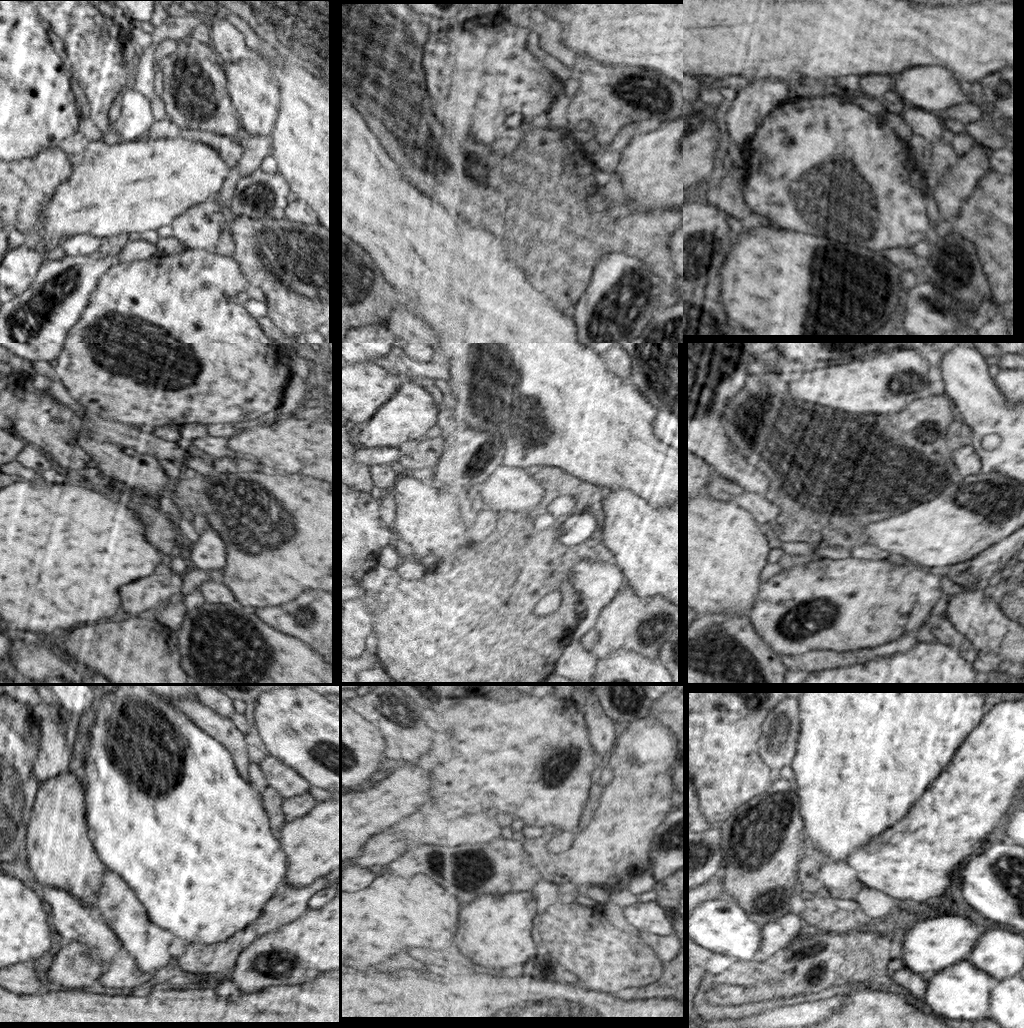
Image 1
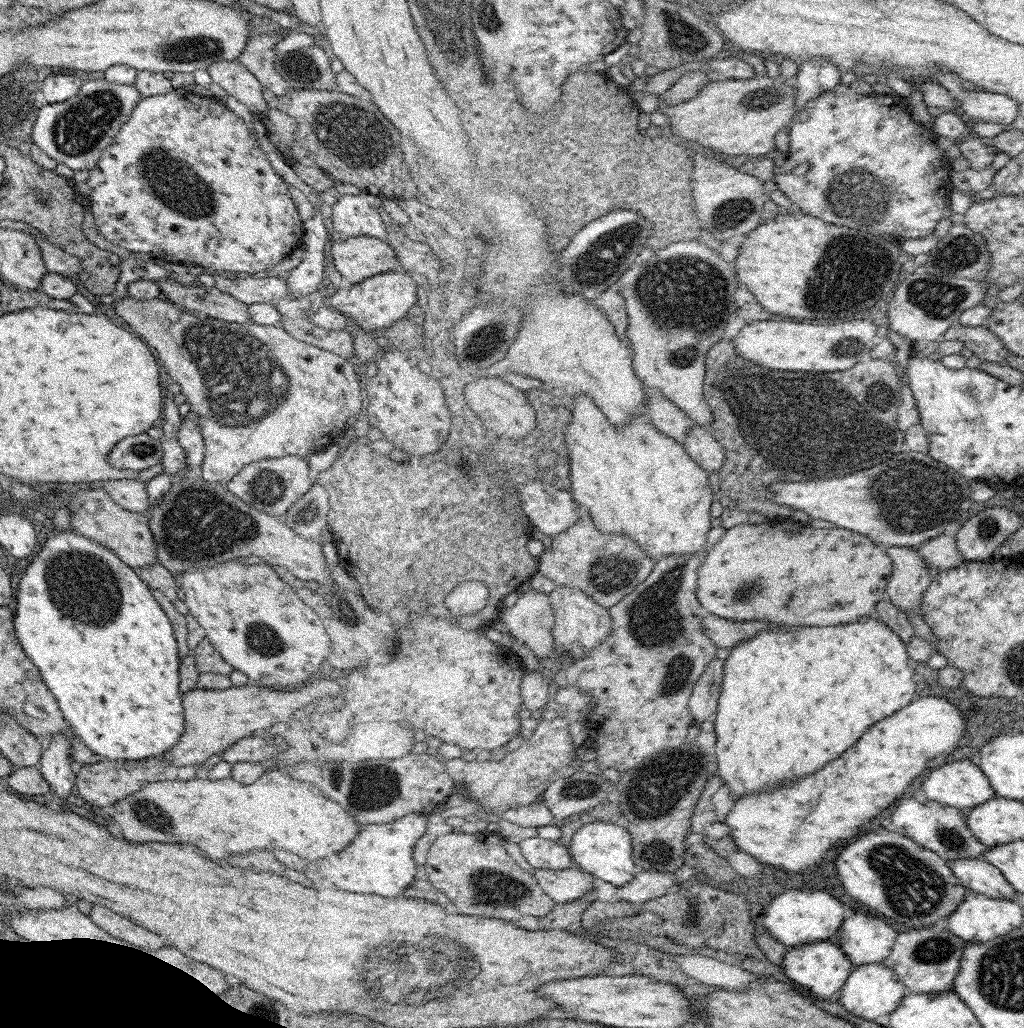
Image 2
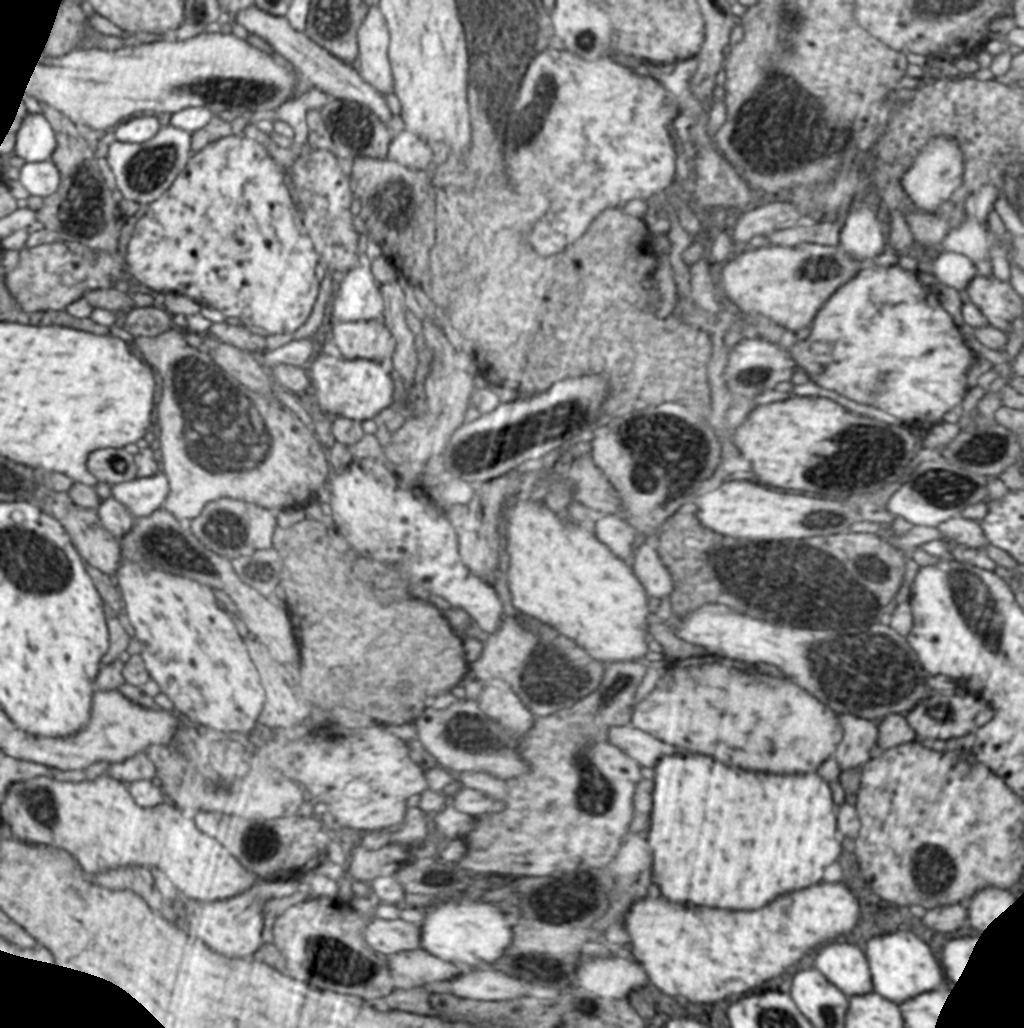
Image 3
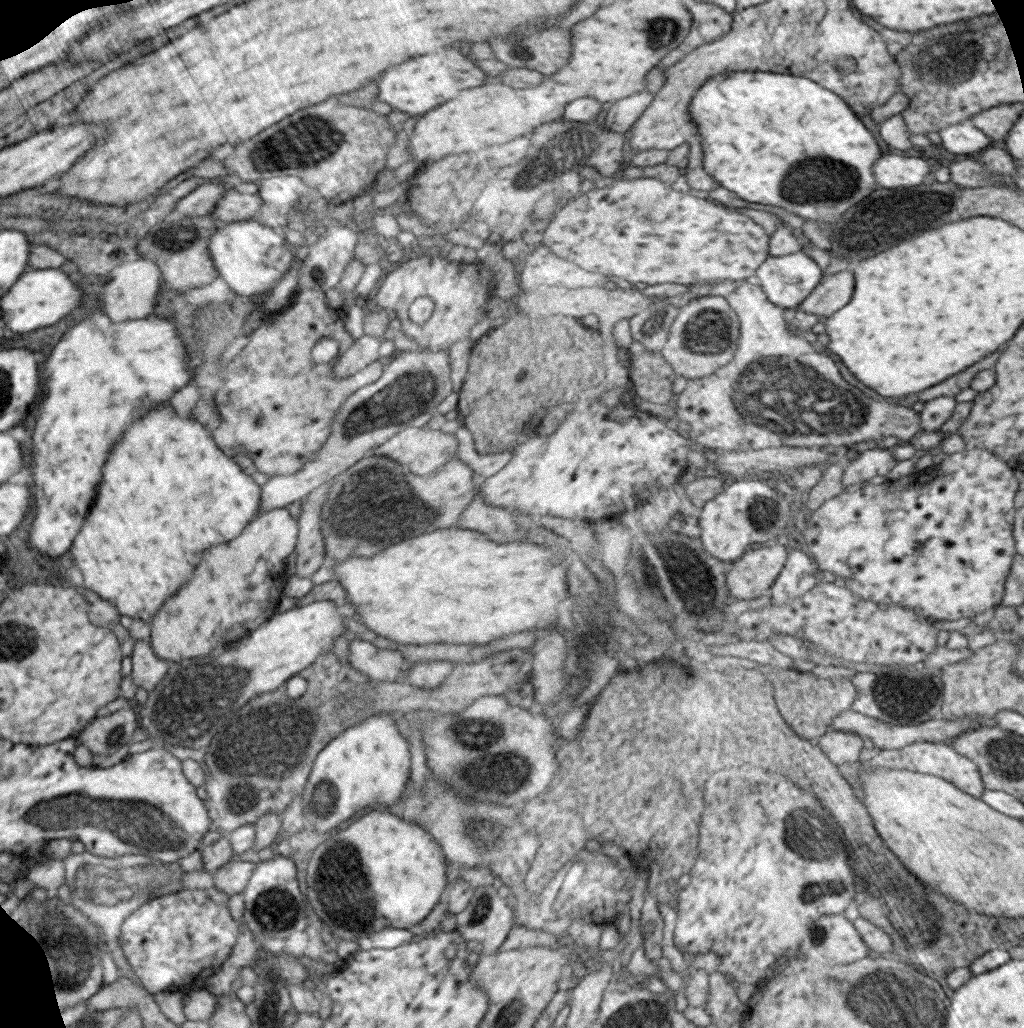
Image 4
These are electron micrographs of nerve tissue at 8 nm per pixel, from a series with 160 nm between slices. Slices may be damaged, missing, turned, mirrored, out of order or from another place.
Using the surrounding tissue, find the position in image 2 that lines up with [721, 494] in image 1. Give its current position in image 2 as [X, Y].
[677, 448]

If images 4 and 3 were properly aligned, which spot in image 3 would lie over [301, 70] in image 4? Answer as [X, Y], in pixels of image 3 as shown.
[283, 1014]

